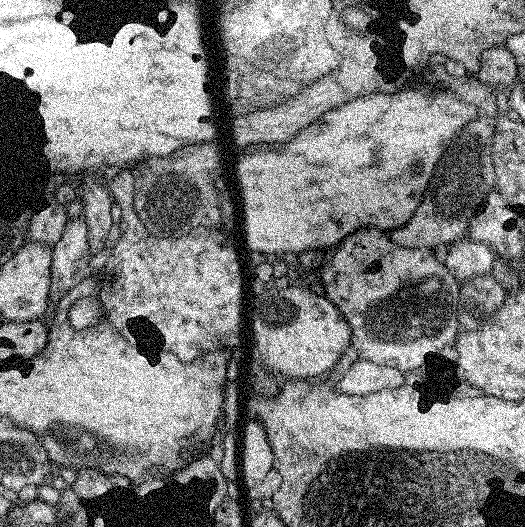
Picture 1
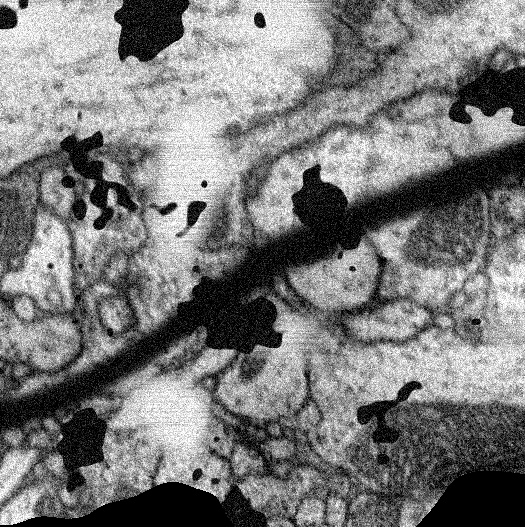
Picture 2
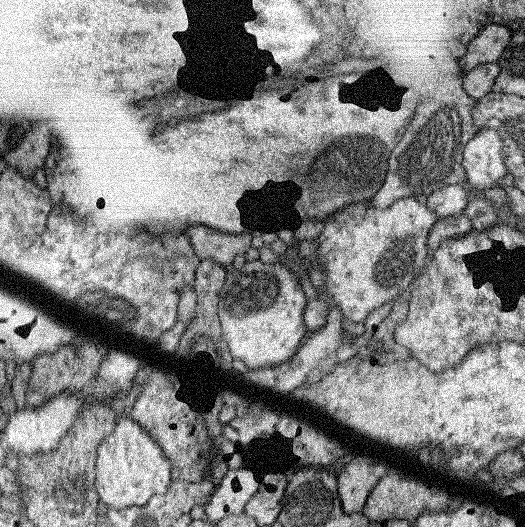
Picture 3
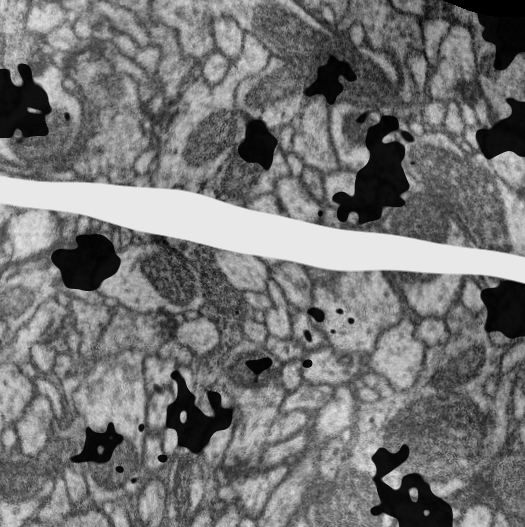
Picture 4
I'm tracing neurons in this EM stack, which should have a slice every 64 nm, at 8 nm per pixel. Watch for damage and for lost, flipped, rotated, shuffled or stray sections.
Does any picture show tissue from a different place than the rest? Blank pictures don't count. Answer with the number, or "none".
4

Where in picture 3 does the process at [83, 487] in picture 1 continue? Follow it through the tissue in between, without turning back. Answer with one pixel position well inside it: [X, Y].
[69, 367]

